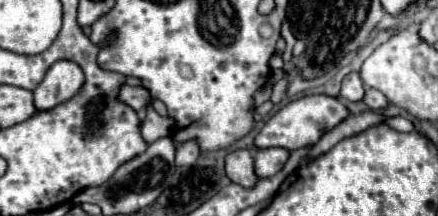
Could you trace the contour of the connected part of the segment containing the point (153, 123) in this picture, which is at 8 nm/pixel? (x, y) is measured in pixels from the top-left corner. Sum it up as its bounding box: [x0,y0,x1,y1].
[142,105,174,143]

